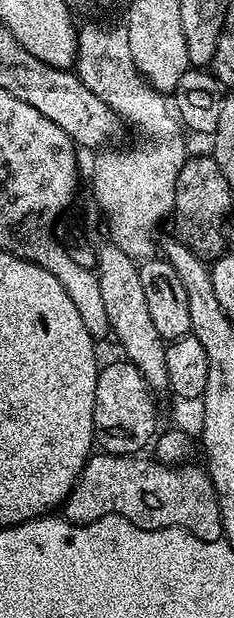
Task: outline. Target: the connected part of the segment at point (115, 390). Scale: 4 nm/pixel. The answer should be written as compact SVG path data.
M118 358L114 364L109 364L106 368L104 365L98 371L95 382L93 435L102 453L131 456L145 450L148 444L150 447L158 431L157 408L153 405L153 396L154 389L149 387L141 371L124 358Z

